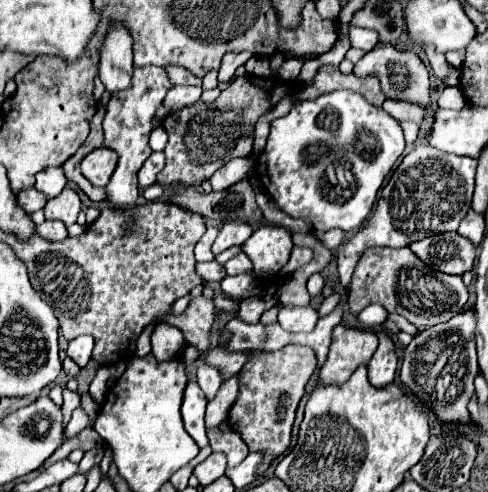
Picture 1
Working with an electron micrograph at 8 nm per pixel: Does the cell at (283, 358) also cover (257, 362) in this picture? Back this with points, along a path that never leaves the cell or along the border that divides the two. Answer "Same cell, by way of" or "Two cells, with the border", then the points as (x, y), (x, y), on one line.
Same cell, by way of (270, 360)

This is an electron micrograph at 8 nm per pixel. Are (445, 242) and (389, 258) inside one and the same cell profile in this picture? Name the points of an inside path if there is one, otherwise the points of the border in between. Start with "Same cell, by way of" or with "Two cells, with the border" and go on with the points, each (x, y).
Two cells, with the border (409, 246), (412, 253), (426, 263), (426, 265), (431, 266), (432, 269), (448, 275), (462, 276)

